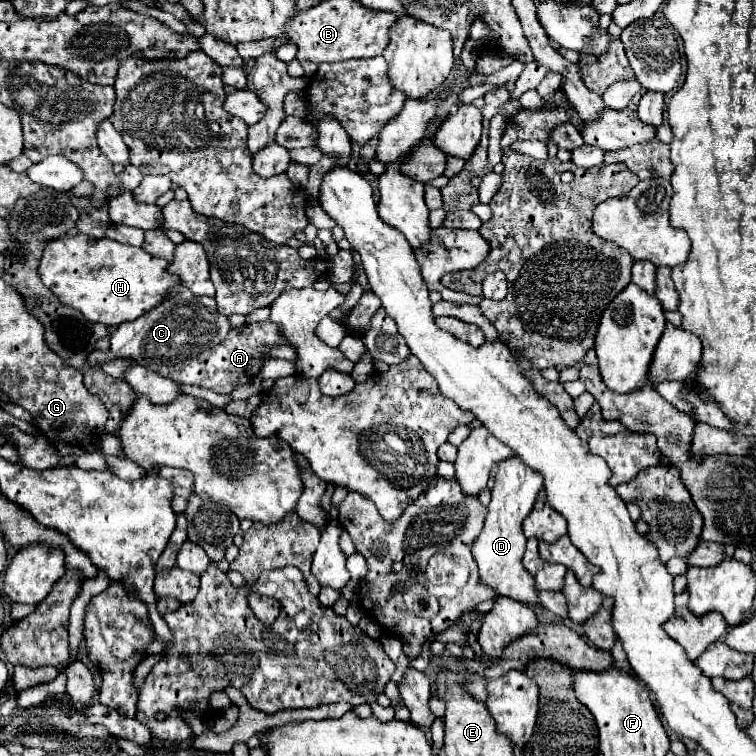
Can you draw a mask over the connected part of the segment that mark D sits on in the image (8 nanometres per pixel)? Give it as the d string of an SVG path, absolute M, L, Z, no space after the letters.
M511 457L497 467L495 487L491 491L489 515L485 517L483 531L477 537L477 543L471 547L471 553L479 567L479 583L495 589L499 595L507 595L511 599L523 601L527 605L539 605L539 593L535 587L535 579L525 571L521 559L525 553L525 535L521 531L521 523L527 513L533 509L539 489L543 487L543 479L537 471L529 469L519 461L519 457Z

